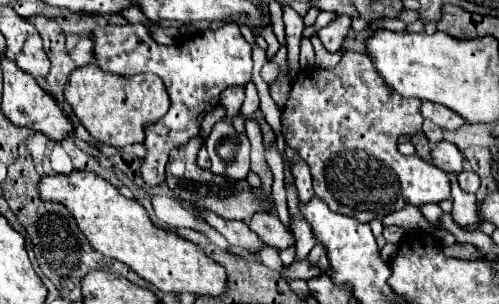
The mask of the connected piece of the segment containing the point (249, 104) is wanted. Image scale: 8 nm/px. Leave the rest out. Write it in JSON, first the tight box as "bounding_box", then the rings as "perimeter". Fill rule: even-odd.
{"bounding_box":[242,82,260,116],"perimeter":[[[248,82],[245,88],[245,99],[242,104],[242,114],[250,116],[254,110],[258,110],[260,106],[260,98],[258,95],[258,90],[252,82]]]}

